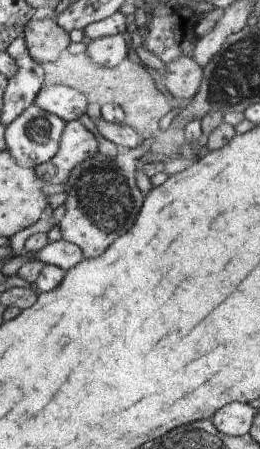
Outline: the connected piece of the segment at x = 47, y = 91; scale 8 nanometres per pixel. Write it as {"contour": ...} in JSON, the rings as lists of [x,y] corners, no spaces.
{"contour":[[[65,85],[44,86],[34,100],[40,109],[61,117],[65,122],[80,119],[86,113],[88,101],[80,91]]]}

